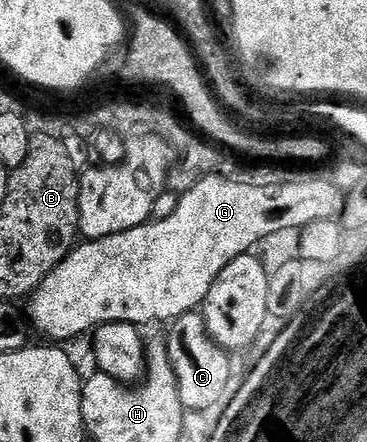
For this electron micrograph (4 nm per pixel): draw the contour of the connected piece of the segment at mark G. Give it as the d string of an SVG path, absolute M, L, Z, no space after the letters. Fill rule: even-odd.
M314 174L307 175L307 178L304 182L291 182L289 186L248 186L246 182L236 182L235 180L230 180L227 176L209 176L208 178L204 178L203 180L197 181L194 187L187 188L185 192L181 193L180 199L178 201L178 205L176 206L176 214L172 214L168 218L164 218L163 220L151 219L149 222L141 224L140 226L136 226L132 230L128 230L127 232L120 234L112 234L110 237L100 238L99 240L91 240L87 239L85 242L79 243L77 246L73 248L68 254L68 258L64 258L64 262L60 262L60 266L56 266L56 270L52 270L52 274L48 274L48 278L44 278L44 282L41 284L38 289L34 291L34 293L29 297L28 303L30 303L30 312L28 311L28 320L31 325L34 324L39 328L40 331L43 332L46 336L51 336L51 341L54 342L66 342L62 340L74 340L77 336L82 336L85 334L93 333L95 328L99 328L102 324L111 324L112 322L128 322L129 324L136 324L139 326L147 326L146 324L154 324L157 320L167 320L167 322L173 322L178 319L179 316L183 316L186 312L195 311L201 305L202 301L205 300L206 295L208 294L208 290L212 290L212 282L216 282L216 278L220 274L220 270L224 270L224 266L228 266L228 262L232 262L232 258L236 258L237 256L245 256L251 250L254 250L254 247L257 246L261 240L266 240L269 236L278 236L281 232L290 232L293 230L301 230L306 228L310 223L320 222L321 220L333 220L335 218L341 217L343 215L343 207L344 207L344 192L334 185L333 181L330 178L324 178L321 180L320 177L314 176Z

